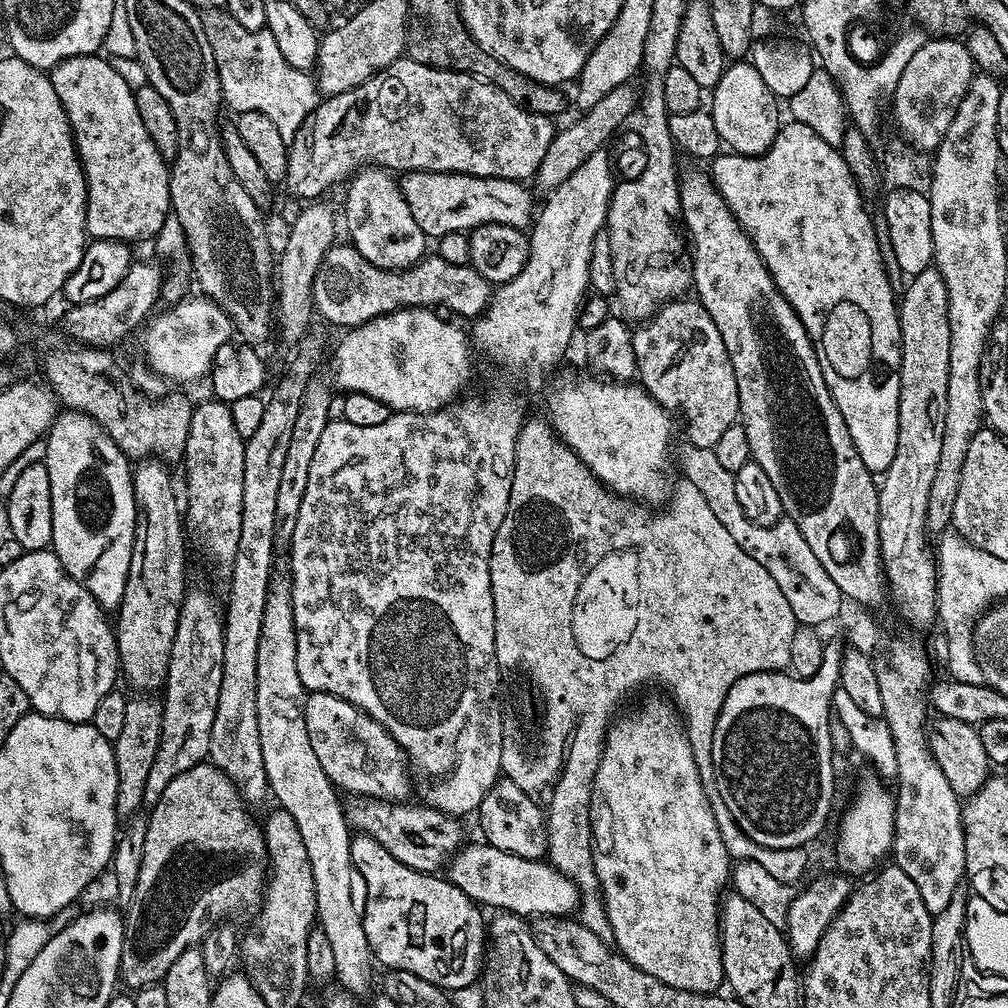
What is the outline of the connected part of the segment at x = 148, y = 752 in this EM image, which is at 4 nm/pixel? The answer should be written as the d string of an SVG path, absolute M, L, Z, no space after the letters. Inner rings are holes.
M136 694L127 701L126 718L123 719L122 734L113 743L114 762L118 766L118 802L116 814L120 818L132 818L144 804L146 777L150 766L154 766L154 754L158 754L158 742L162 738L163 707L159 699L151 700L151 695Z

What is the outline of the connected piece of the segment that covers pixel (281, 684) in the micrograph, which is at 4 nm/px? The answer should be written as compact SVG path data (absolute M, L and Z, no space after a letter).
M280 578L273 579L270 585L270 591L266 598L266 610L262 614L262 634L258 638L258 670L256 671L256 713L258 714L258 738L262 746L262 762L266 770L266 778L268 779L268 787L271 795L276 795L275 803L286 810L286 814L290 814L294 818L294 822L298 822L298 832L302 834L302 842L306 842L306 854L310 858L310 868L314 874L314 890L316 894L316 918L318 926L325 932L327 941L330 942L331 949L334 950L334 970L336 971L335 979L344 986L343 991L353 998L361 998L367 994L371 988L374 988L374 976L372 980L372 964L374 965L374 957L370 942L367 941L366 930L363 929L364 914L361 905L356 905L356 884L358 885L358 873L355 864L352 863L352 842L354 839L353 833L350 831L348 820L344 816L344 805L341 797L338 795L338 789L332 783L332 779L326 774L326 770L322 770L322 762L318 762L317 756L314 755L314 749L310 744L310 736L307 733L306 722L304 721L304 704L306 697L306 689L302 678L298 678L298 642L296 641L296 627L294 626L294 606L292 605L292 582L291 579Z

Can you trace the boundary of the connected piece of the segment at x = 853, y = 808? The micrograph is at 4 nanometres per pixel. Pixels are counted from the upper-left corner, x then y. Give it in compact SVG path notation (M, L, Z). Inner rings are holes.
M871 775L861 778L860 789L857 790L852 805L845 810L844 821L840 824L840 837L836 840L836 860L840 863L839 871L844 874L871 873L881 863L879 860L884 855L887 857L892 850L896 798L891 791L888 793L884 789L885 781L879 775Z

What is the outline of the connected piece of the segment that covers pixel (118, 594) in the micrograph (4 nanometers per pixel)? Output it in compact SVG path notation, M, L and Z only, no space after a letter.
M64 410L53 419L46 433L48 449L42 463L50 474L50 510L52 511L51 551L62 562L62 566L77 580L106 610L119 609L128 582L130 558L136 537L136 495L132 485L133 469L129 457L119 448L108 433L98 427L95 420L84 412Z

